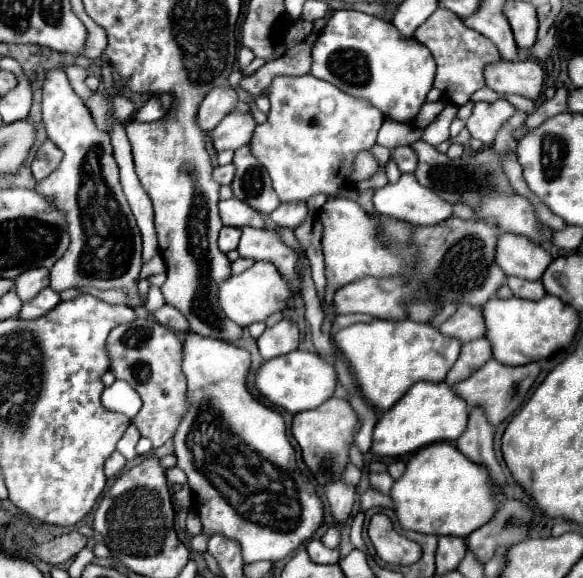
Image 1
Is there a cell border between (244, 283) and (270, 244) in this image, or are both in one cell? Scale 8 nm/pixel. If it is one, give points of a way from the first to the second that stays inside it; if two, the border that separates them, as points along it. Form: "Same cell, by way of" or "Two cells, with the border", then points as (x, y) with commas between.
Two cells, with the border (252, 262), (255, 260), (267, 261), (272, 263), (274, 267), (277, 267), (278, 273), (291, 291), (291, 298), (293, 300)

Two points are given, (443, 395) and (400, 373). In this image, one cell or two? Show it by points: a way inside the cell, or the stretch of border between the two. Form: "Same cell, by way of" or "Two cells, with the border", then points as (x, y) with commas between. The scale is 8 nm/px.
Two cells, with the border (378, 415), (391, 409), (414, 383), (420, 381), (439, 383), (444, 381)

